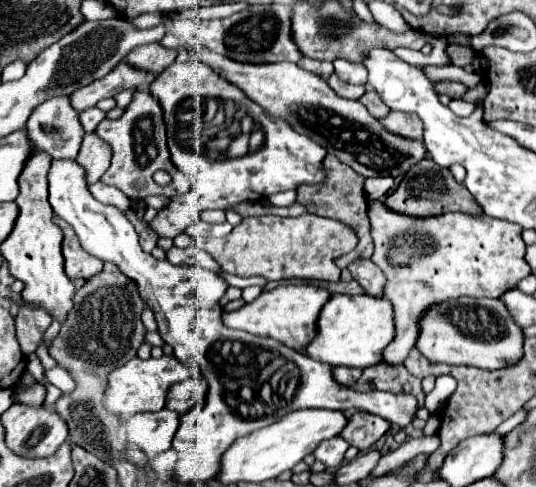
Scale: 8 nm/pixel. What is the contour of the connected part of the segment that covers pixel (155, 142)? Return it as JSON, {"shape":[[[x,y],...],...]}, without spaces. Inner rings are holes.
{"shape":[[[136,89],[134,97],[132,97],[132,103],[126,107],[126,113],[120,119],[114,119],[114,121],[104,119],[98,125],[96,133],[106,143],[110,143],[112,151],[114,151],[112,165],[100,179],[102,183],[118,187],[128,197],[140,197],[140,199],[144,199],[148,195],[176,197],[176,195],[182,195],[190,189],[184,173],[180,173],[170,161],[170,153],[166,149],[166,131],[164,131],[162,109],[160,109],[160,103],[156,103],[156,97],[152,97],[152,93],[148,93],[144,89]],[[158,169],[164,169],[172,177],[170,185],[160,187],[160,185],[154,183],[152,175]]]}

